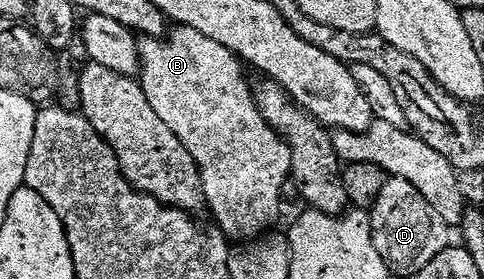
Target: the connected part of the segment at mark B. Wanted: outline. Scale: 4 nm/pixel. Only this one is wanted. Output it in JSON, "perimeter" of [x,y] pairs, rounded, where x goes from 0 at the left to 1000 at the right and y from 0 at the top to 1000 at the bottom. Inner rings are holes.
{"perimeter":[[[372,90],[357,111],[362,118],[353,115],[341,140],[293,133],[285,151],[293,215],[289,301],[298,341],[306,369],[314,369],[314,398],[339,427],[347,470],[355,470],[397,556],[413,613],[424,746],[442,760],[440,803],[483,871],[539,849],[572,810],[566,803],[574,792],[574,760],[587,749],[583,677],[599,634],[599,534],[531,391],[519,294],[508,294],[504,222],[471,183],[471,168],[446,154],[446,140],[430,140],[430,125],[413,125],[413,111],[397,111],[397,97]]]}

